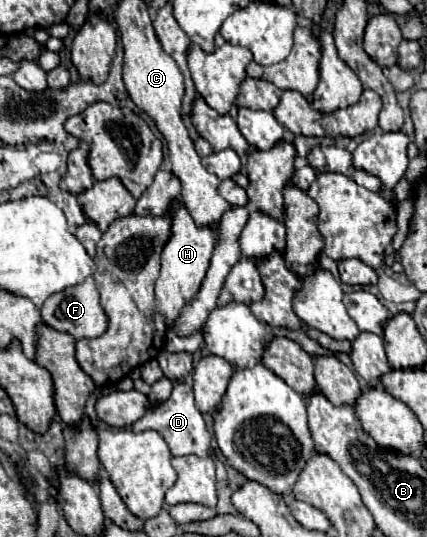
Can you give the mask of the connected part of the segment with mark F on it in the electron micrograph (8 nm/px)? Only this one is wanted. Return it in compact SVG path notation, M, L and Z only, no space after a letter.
M87 277L87 281L63 289L59 293L53 293L41 307L41 317L43 323L57 329L57 331L65 331L69 335L73 335L75 339L83 339L83 337L101 337L107 331L107 313L103 311L101 303L99 303L99 291L95 287L93 277Z

